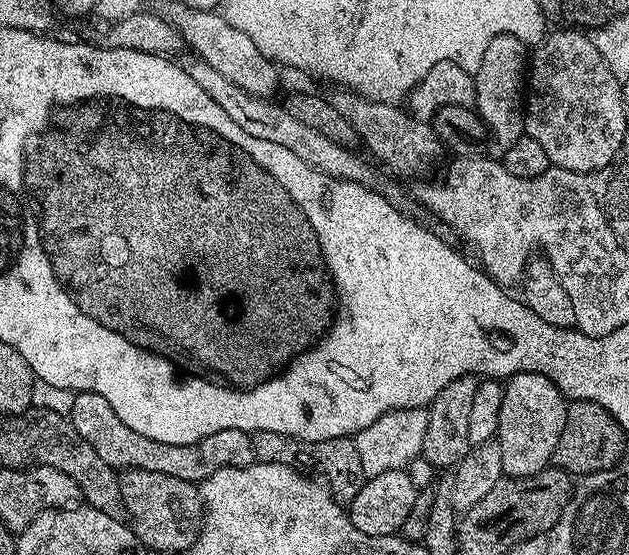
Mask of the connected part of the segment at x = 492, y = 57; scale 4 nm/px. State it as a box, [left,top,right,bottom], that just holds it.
[474,34,528,148]

